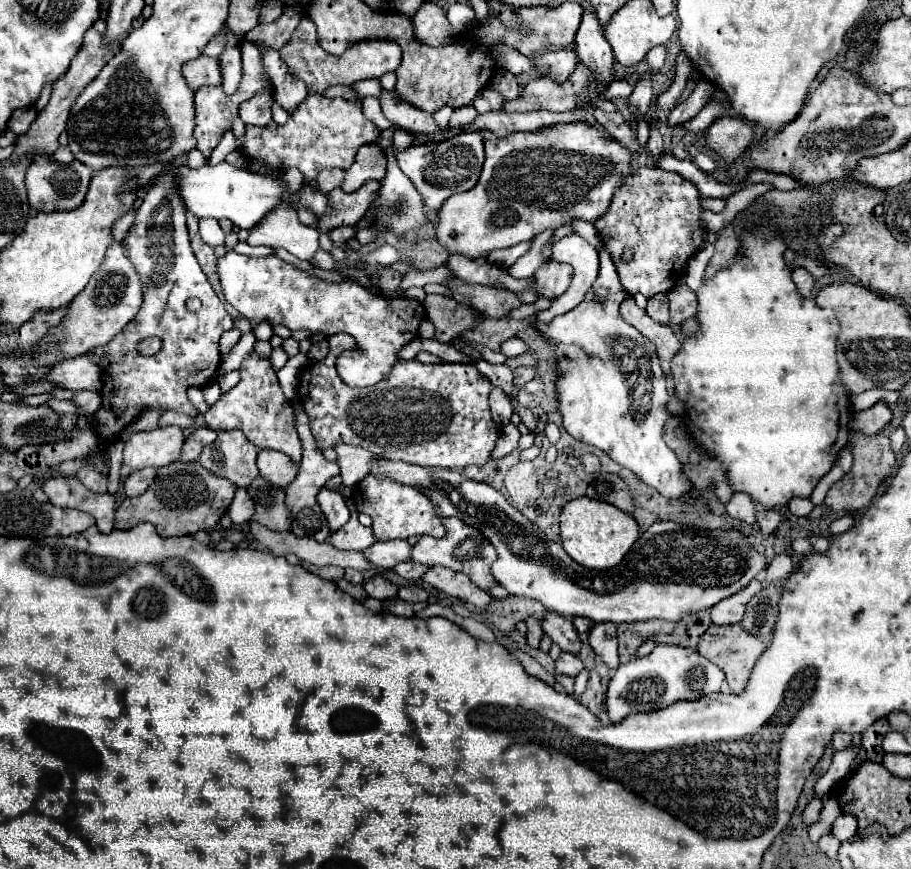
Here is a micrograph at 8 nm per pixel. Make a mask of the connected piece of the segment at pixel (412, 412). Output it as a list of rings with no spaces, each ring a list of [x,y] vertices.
[[[337,333],[329,337],[329,345],[331,353],[323,361],[311,363],[299,383],[301,401],[319,449],[349,443],[383,459],[445,469],[463,469],[467,465],[481,467],[489,461],[501,429],[491,419],[487,403],[493,385],[477,371],[475,363],[425,365],[417,359],[401,359],[379,385],[353,389],[337,375],[335,359],[339,353],[353,349],[355,339]]]

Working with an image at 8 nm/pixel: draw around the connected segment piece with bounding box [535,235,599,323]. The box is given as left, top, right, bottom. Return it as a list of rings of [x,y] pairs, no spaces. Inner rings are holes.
[[[567,235],[553,245],[553,259],[569,263],[575,271],[569,291],[557,297],[547,310],[538,311],[535,320],[549,323],[555,315],[563,315],[579,305],[585,293],[597,279],[599,273],[599,253],[593,245],[583,241],[579,235]]]

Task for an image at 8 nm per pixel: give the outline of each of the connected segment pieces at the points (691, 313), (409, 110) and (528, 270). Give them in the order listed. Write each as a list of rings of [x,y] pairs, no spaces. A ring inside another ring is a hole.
[[[685,284],[673,287],[669,293],[669,313],[671,325],[677,325],[681,321],[687,321],[696,315],[696,294]]]
[[[381,89],[379,101],[381,101],[385,117],[393,121],[395,127],[407,129],[413,135],[425,133],[431,141],[441,141],[445,137],[451,137],[451,129],[441,133],[441,129],[437,127],[437,123],[433,121],[433,117],[428,112],[415,109],[415,105],[407,105],[407,101],[403,101],[399,93],[395,93],[395,89],[393,91]]]
[[[547,229],[535,237],[531,249],[527,254],[520,257],[511,267],[510,274],[516,279],[530,278],[546,259],[542,257],[541,251],[545,243],[553,237],[553,229]]]

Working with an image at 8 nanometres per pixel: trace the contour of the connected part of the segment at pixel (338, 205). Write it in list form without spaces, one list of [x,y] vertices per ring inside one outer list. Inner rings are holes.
[[[367,181],[355,193],[343,193],[343,189],[329,191],[327,199],[331,201],[331,213],[323,213],[323,217],[317,217],[317,231],[329,233],[333,227],[359,223],[365,211],[371,207],[371,201],[375,199],[377,187],[379,181]]]

